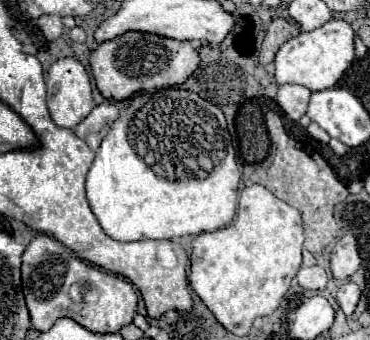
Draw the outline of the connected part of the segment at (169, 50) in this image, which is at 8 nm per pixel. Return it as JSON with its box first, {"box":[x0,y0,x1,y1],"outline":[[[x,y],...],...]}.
{"box":[89,32,199,100],"outline":[[[125,32],[113,40],[105,40],[89,58],[97,90],[103,98],[127,100],[131,94],[141,90],[155,90],[183,84],[199,66],[199,54],[189,42],[147,34],[147,32]]]}

